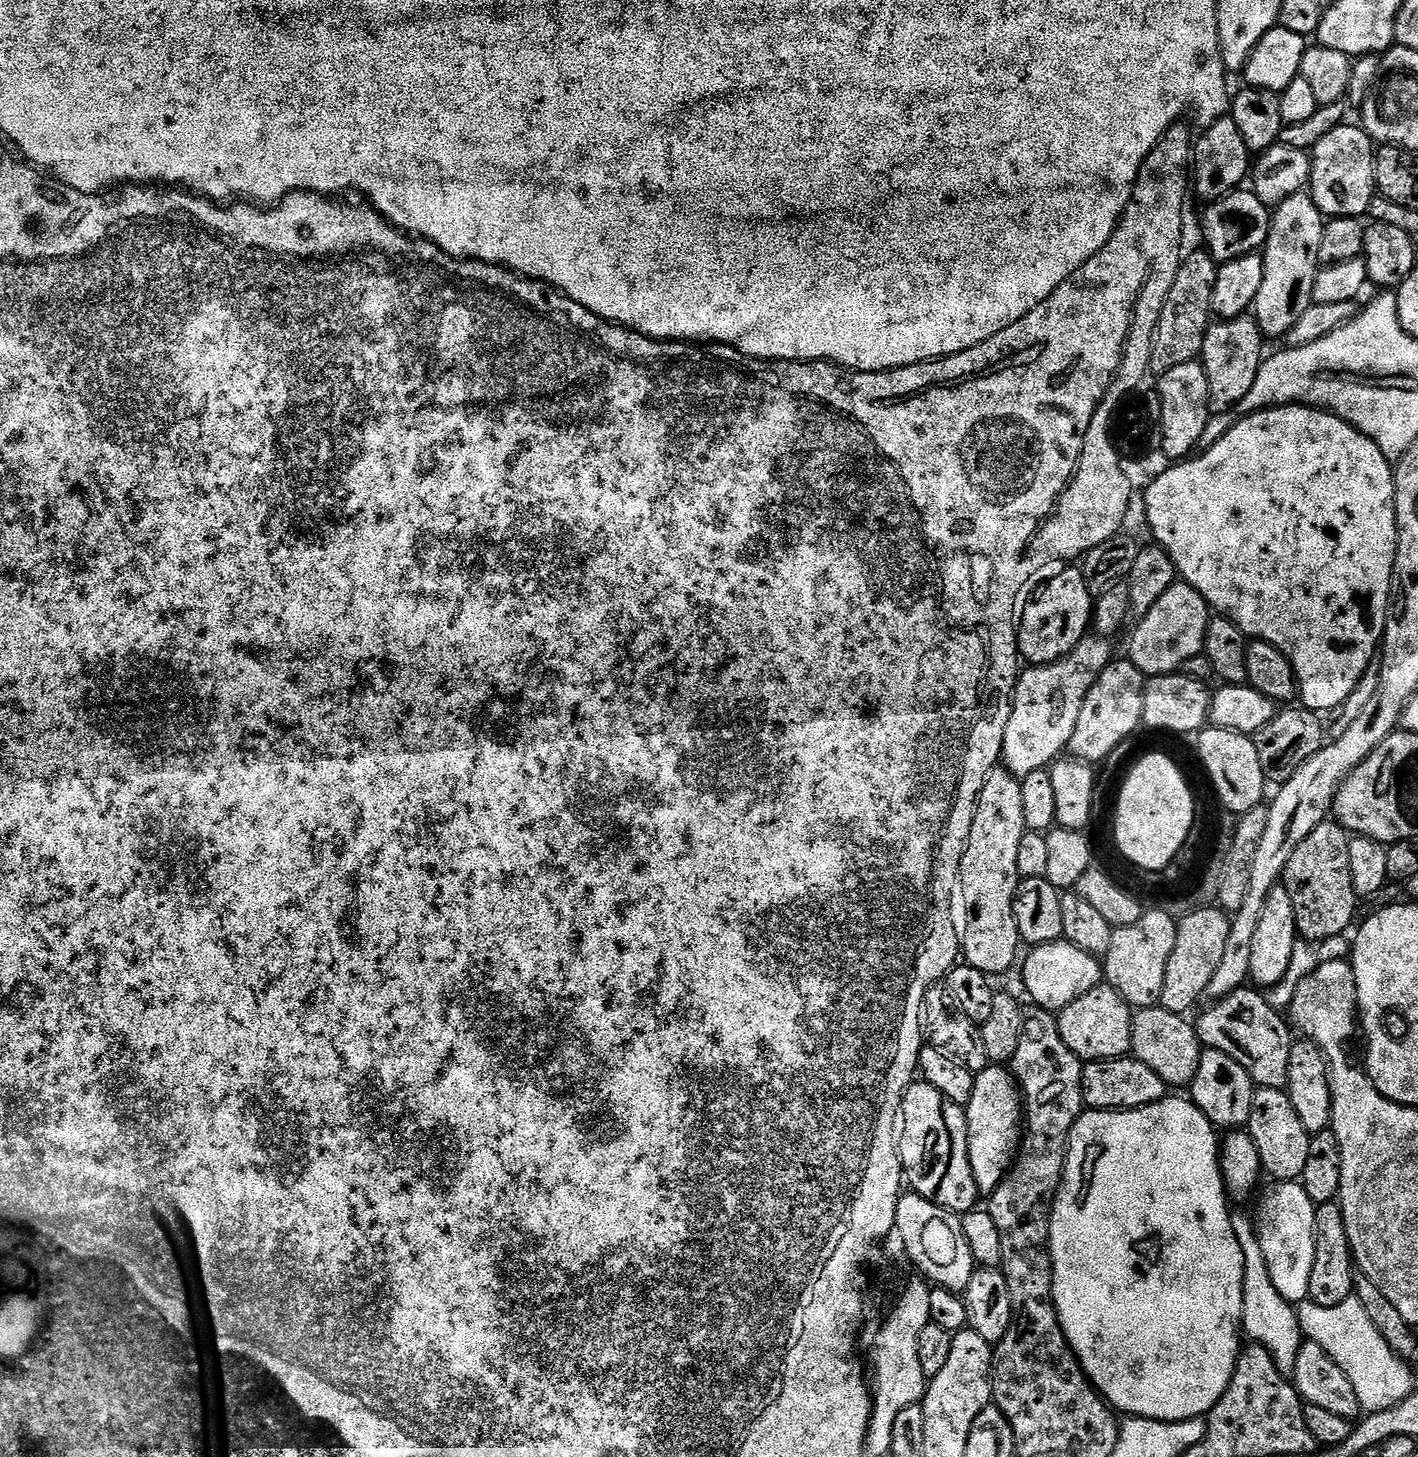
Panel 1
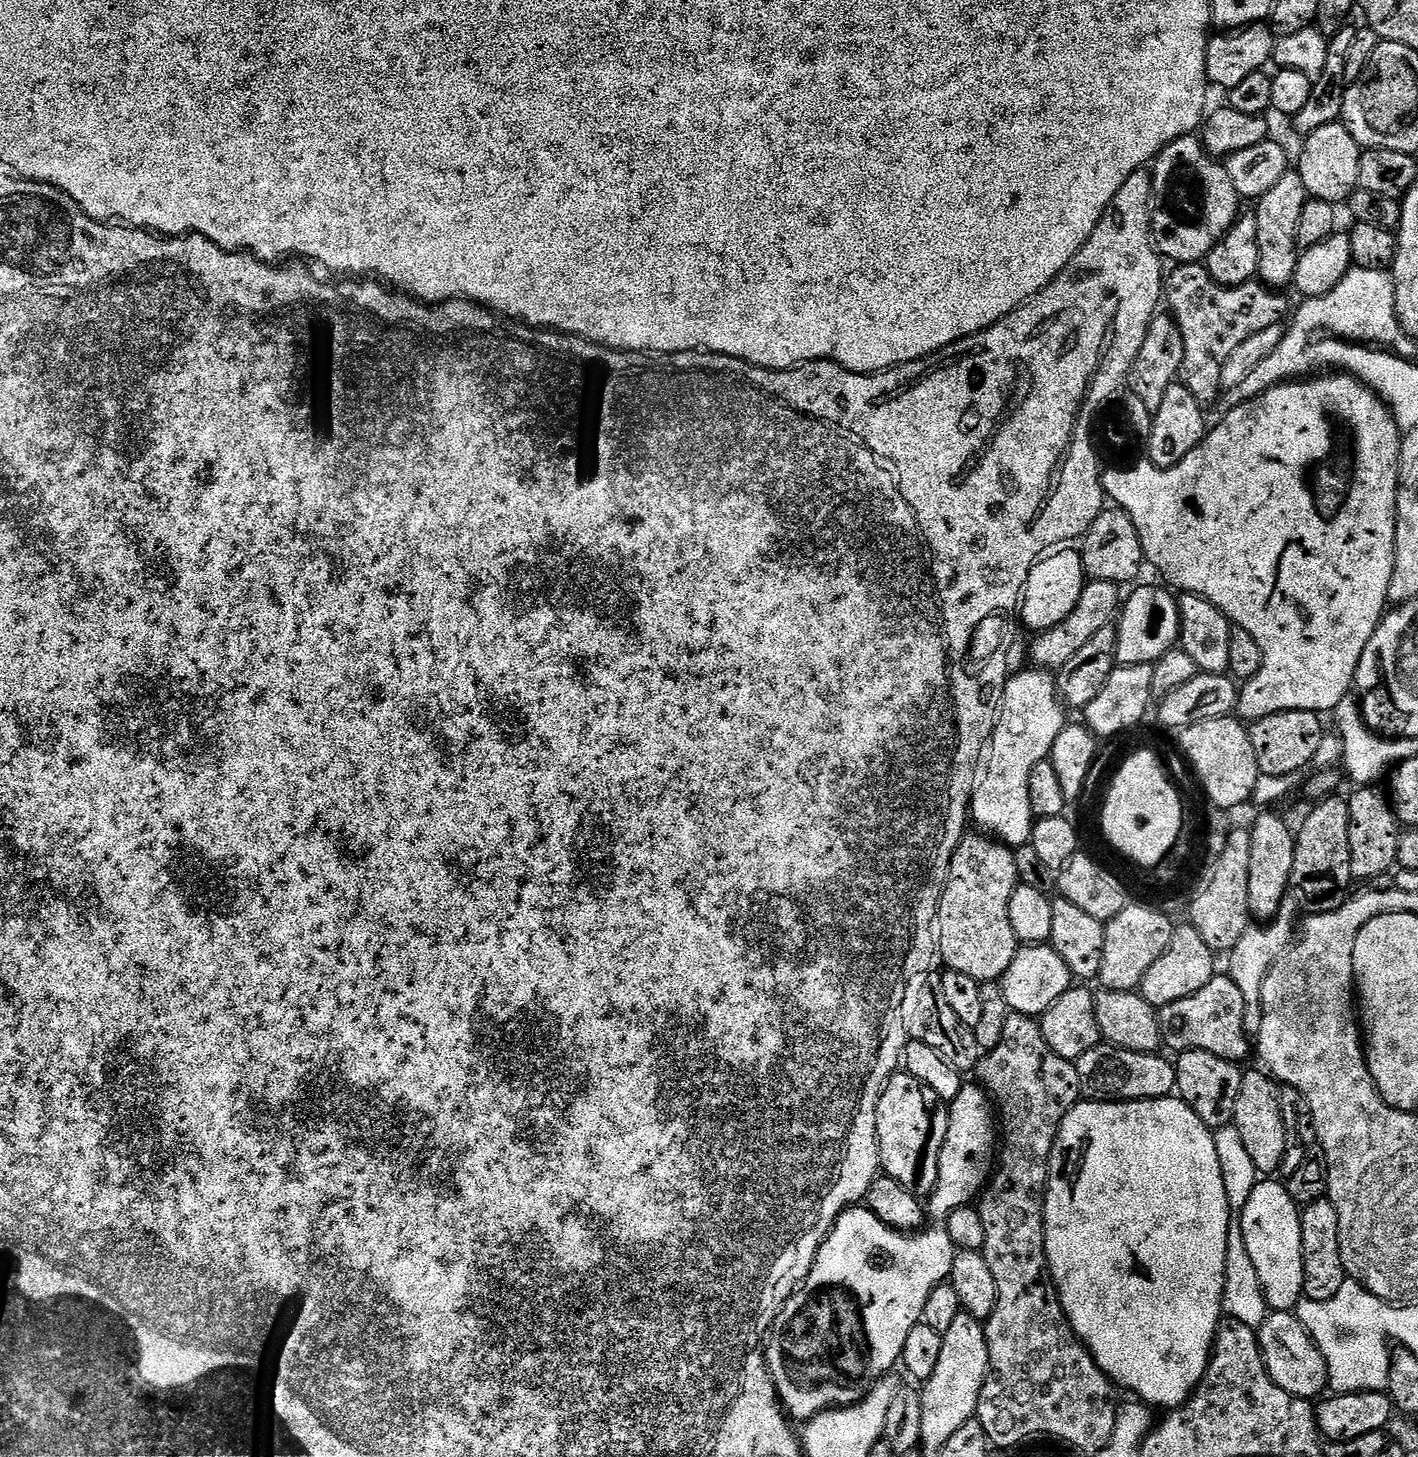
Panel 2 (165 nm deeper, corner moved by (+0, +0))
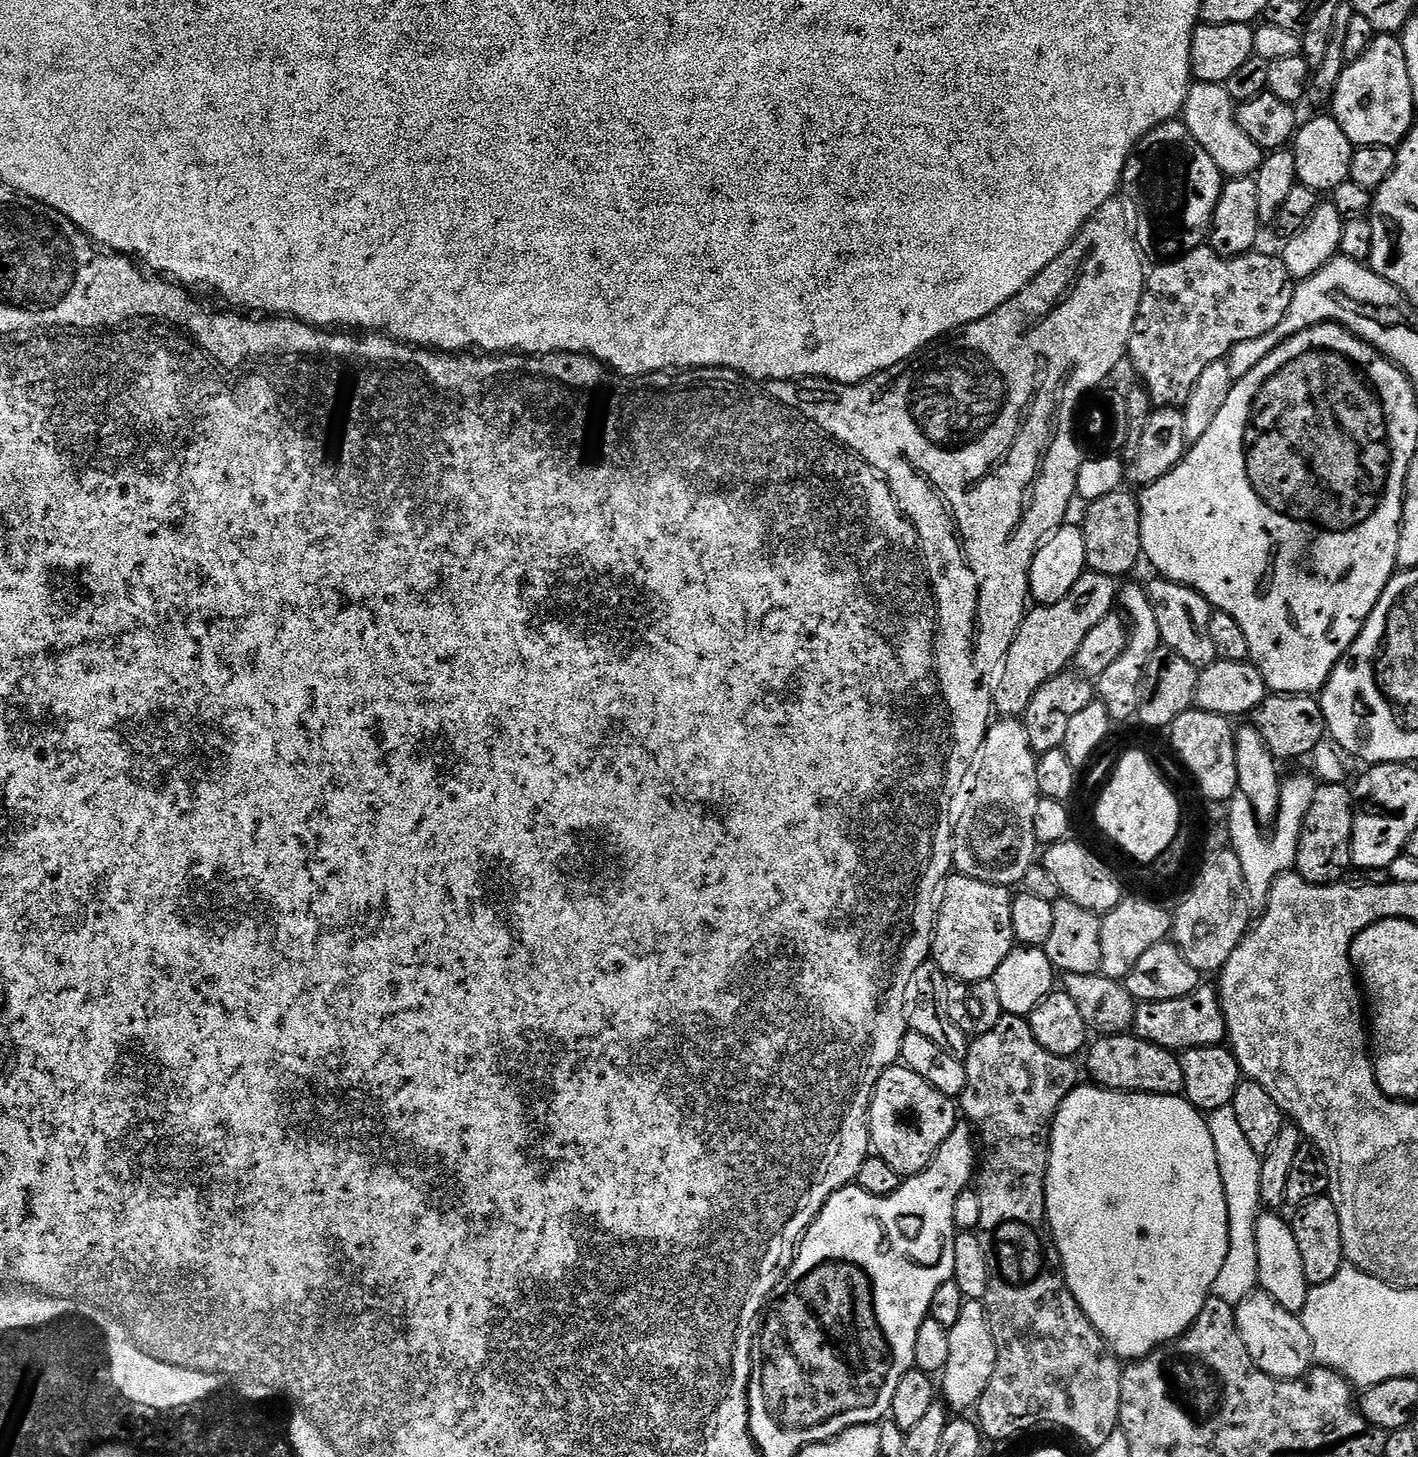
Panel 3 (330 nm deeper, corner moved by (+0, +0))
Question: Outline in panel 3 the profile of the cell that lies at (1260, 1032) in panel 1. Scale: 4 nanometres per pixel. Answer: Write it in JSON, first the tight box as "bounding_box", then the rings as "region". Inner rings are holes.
{"bounding_box":[1135,986,1228,1054],"region":[[[1201,986],[1189,996],[1166,1002],[1141,1003],[1136,1009],[1135,1035],[1174,1053],[1183,1054],[1188,1048],[1215,1048],[1225,1043],[1228,1035],[1226,1018],[1215,987]]]}

